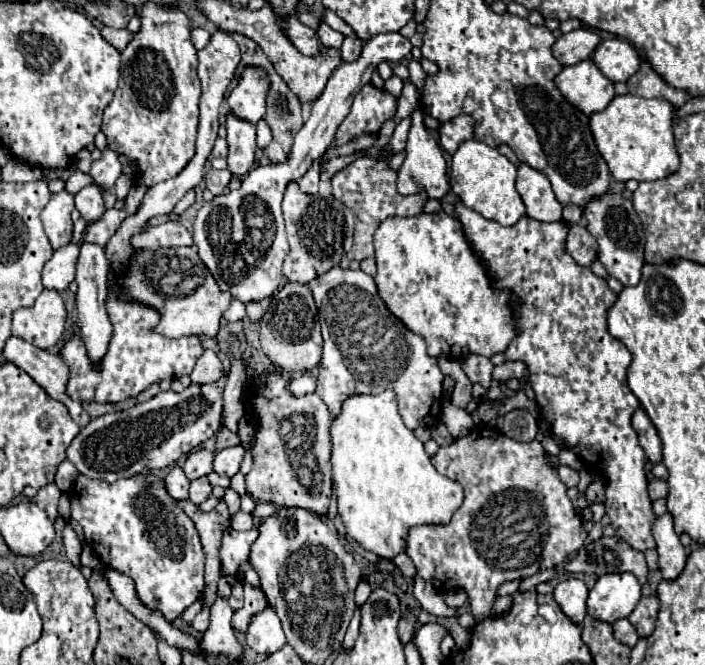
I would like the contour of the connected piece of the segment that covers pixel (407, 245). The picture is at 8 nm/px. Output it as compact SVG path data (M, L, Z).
M444 211L432 215L420 213L414 217L388 217L374 233L374 247L378 265L374 279L378 283L378 293L390 311L394 311L394 315L406 323L406 327L426 339L428 353L432 357L442 353L458 361L462 361L468 353L492 357L494 353L506 351L506 347L518 335L516 305L512 305L518 303L518 297L510 289L494 287L486 265L472 249L464 235L464 227L456 217L450 217Z

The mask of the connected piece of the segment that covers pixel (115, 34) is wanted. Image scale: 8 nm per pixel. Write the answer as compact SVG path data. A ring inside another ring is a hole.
M104 27L102 29L102 37L112 45L112 47L116 47L118 51L122 51L126 45L128 45L128 41L134 37L128 29L114 29L114 27Z

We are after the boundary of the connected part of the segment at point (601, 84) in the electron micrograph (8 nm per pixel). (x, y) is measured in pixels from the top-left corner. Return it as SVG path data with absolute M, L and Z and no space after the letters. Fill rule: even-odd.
M590 59L564 67L554 77L554 85L560 89L568 103L578 107L586 115L604 111L610 99L614 99L616 95L614 83L606 79Z

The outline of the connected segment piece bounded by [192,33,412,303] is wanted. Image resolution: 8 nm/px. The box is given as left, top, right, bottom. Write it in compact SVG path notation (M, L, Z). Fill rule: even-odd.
M384 33L368 39L360 59L354 63L342 63L338 69L334 69L322 95L312 101L312 113L294 137L288 161L272 167L254 167L248 177L244 177L238 191L218 195L210 203L202 205L194 221L194 245L198 247L200 259L212 271L218 285L224 291L230 291L234 299L240 299L242 303L260 301L278 289L282 279L282 261L288 255L288 241L280 209L286 185L290 181L298 181L332 145L336 129L352 107L354 95L366 83L370 83L372 71L378 67L378 63L398 63L410 53L410 49L412 43L400 33Z

